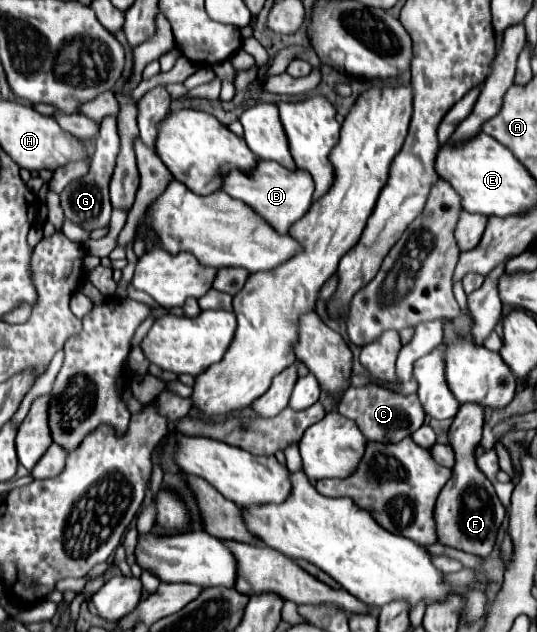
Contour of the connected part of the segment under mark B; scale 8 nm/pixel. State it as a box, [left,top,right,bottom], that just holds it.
[221,159,313,233]

